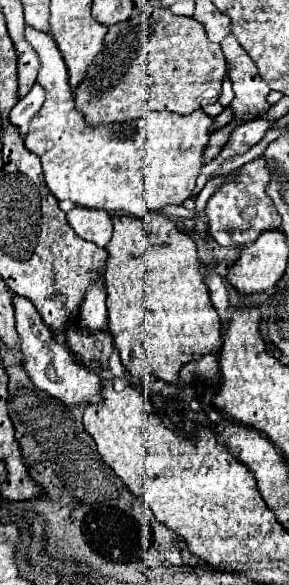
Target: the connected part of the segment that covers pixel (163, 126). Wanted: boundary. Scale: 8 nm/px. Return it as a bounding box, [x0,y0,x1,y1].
[24,26,212,216]

